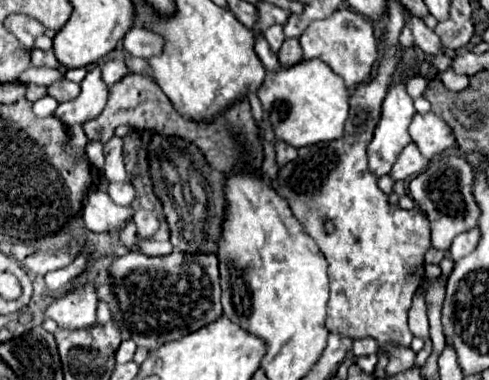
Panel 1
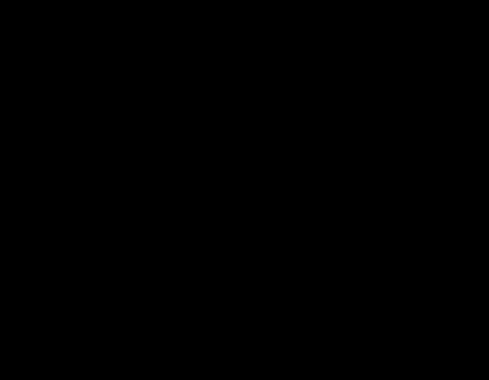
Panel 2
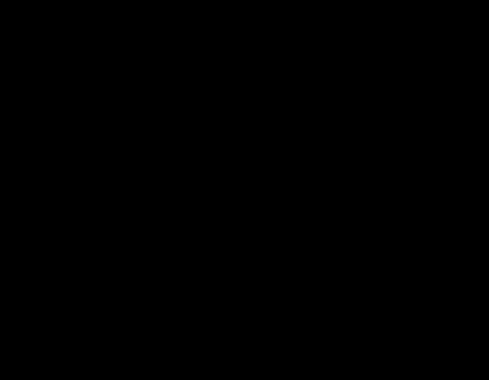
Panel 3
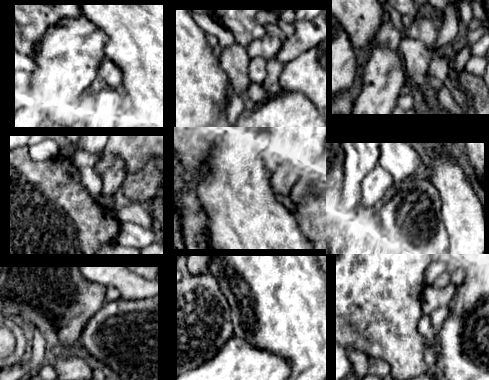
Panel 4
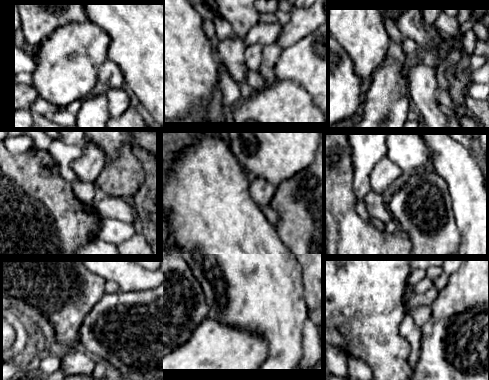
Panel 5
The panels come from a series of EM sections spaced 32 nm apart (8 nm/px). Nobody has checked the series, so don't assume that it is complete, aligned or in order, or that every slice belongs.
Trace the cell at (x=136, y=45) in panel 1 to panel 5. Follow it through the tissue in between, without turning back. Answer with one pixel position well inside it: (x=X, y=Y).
(x=109, y=74)

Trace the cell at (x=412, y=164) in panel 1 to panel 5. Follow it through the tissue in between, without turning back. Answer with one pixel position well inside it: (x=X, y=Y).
(x=383, y=175)

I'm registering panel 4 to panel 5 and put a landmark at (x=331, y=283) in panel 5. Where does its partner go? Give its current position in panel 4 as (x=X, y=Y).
(x=348, y=278)

